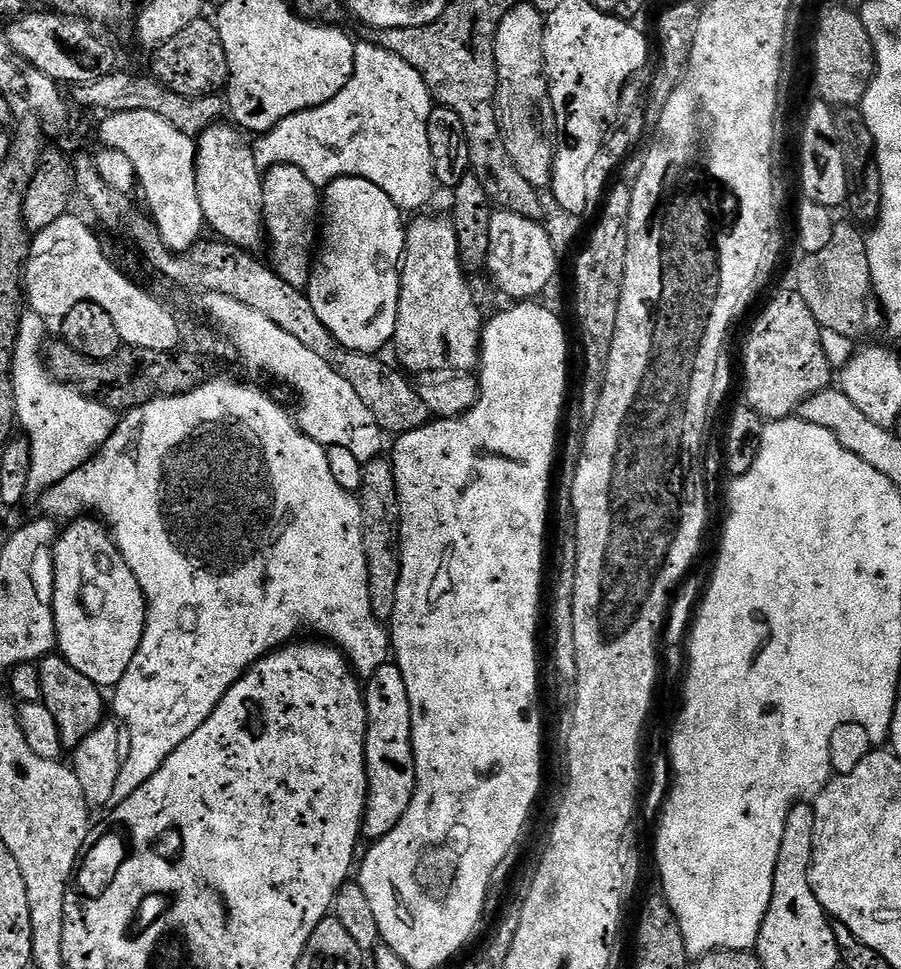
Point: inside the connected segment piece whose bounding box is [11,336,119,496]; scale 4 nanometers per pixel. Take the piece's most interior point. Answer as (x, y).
(63, 429)

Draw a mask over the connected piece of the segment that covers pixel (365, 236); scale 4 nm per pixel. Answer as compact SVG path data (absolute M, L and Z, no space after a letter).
M340 178L323 189L322 223L306 295L318 322L348 352L370 356L393 343L406 235L400 216L395 202L365 180Z

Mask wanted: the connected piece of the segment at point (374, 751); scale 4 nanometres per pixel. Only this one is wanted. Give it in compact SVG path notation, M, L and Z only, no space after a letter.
M385 662L375 674L367 677L366 687L362 692L364 712L368 723L364 729L364 773L367 776L366 799L362 815L362 836L368 842L382 839L394 826L398 826L400 816L406 814L410 806L412 791L416 785L416 763L412 757L412 719L406 686L395 663Z

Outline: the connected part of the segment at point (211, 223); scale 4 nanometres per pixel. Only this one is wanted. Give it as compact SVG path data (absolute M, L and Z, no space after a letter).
M220 127L208 128L195 141L197 200L205 225L209 229L213 228L221 241L241 250L256 250L252 248L258 247L265 235L262 221L262 172L255 151L244 145L245 137L231 127Z

